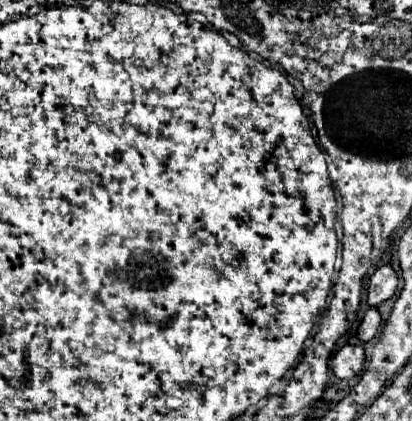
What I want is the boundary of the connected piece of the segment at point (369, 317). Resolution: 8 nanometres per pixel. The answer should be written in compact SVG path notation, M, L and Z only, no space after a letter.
M370 307L370 309L366 311L360 327L358 327L358 337L360 337L360 341L370 341L370 339L374 339L376 333L378 333L378 329L380 329L380 323L382 323L382 317L380 317L378 309L376 309L376 307Z

